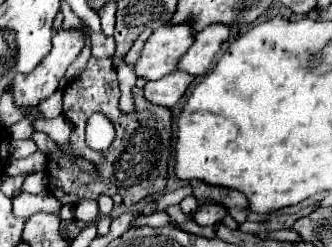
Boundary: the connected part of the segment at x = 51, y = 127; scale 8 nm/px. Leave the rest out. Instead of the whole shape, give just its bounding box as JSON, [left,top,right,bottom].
[31,116,71,144]

